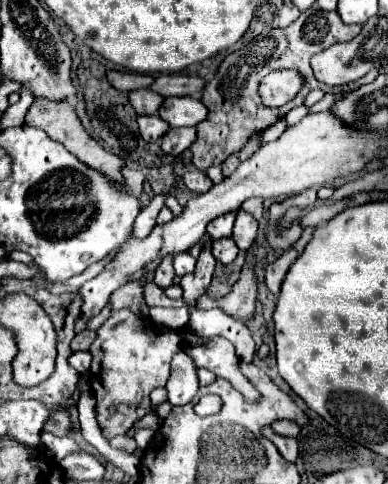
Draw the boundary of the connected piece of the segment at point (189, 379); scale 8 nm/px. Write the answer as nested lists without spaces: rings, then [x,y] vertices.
[[[182,350],[172,358],[172,374],[166,384],[166,390],[168,390],[168,402],[172,406],[182,406],[190,402],[198,392],[196,366],[192,358]]]

